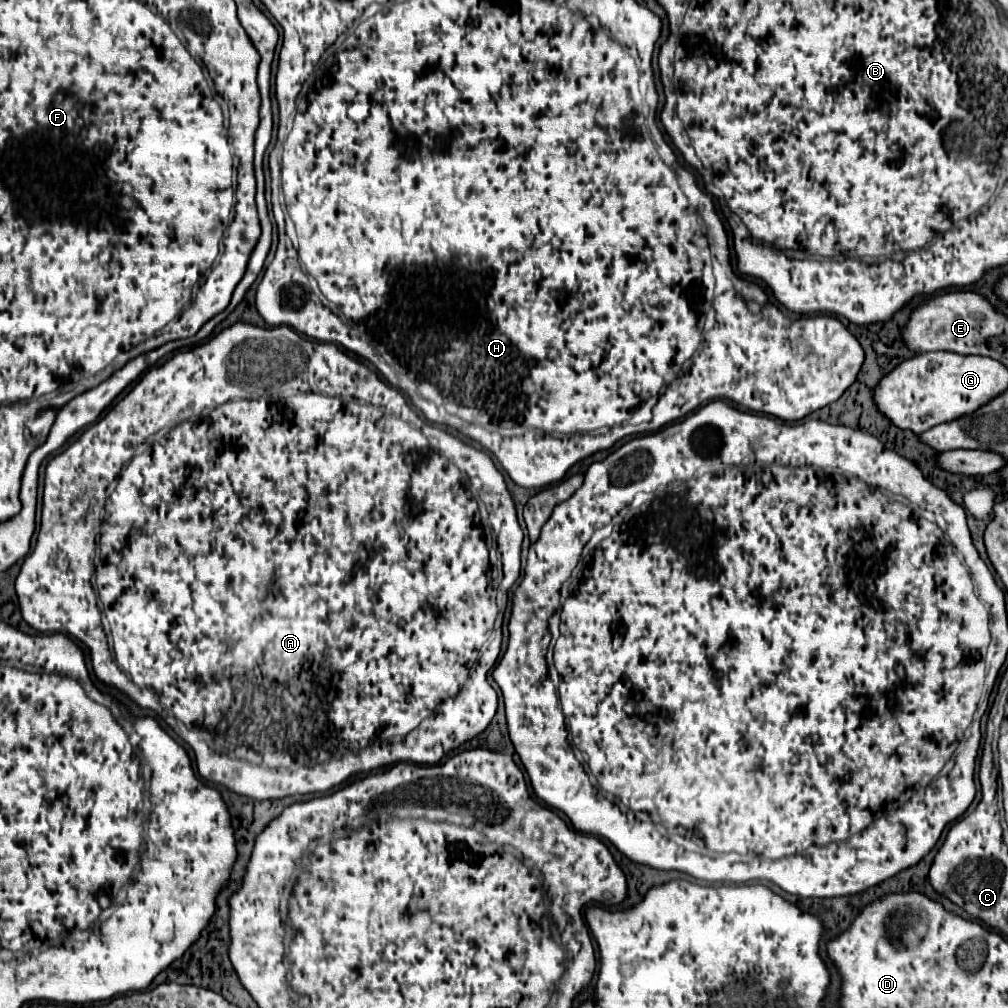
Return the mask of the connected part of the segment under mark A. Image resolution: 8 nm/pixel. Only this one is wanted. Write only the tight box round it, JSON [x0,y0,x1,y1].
[15,322,523,800]

